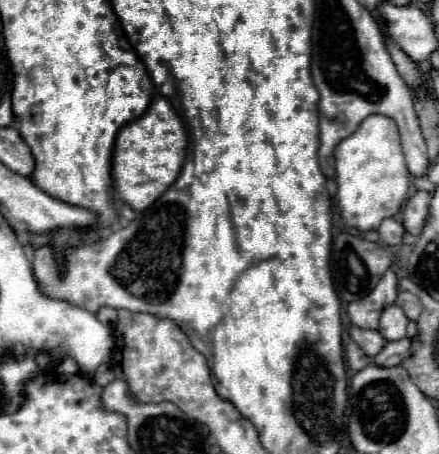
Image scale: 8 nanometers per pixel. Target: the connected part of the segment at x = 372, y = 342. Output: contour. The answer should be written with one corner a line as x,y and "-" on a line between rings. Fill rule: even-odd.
351,325
349,329
351,339
365,351
367,357
375,357
377,353
381,353
381,349
387,345
385,337
379,331
367,331
367,329
357,329
355,325

